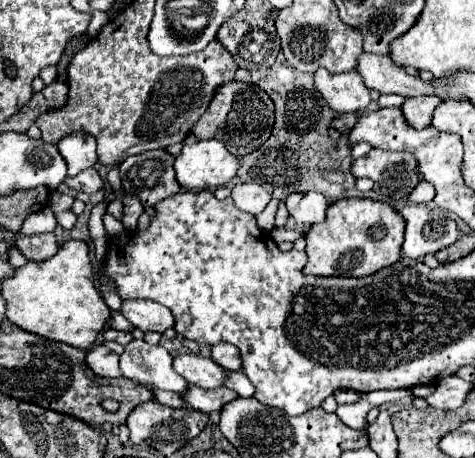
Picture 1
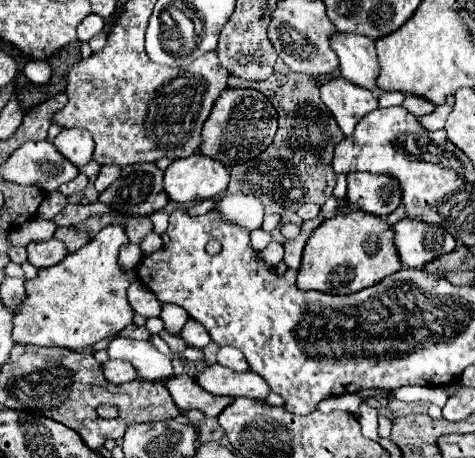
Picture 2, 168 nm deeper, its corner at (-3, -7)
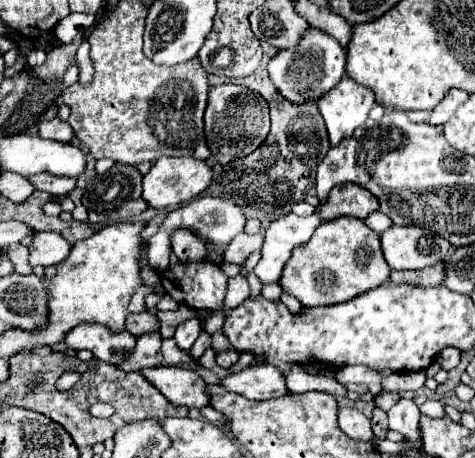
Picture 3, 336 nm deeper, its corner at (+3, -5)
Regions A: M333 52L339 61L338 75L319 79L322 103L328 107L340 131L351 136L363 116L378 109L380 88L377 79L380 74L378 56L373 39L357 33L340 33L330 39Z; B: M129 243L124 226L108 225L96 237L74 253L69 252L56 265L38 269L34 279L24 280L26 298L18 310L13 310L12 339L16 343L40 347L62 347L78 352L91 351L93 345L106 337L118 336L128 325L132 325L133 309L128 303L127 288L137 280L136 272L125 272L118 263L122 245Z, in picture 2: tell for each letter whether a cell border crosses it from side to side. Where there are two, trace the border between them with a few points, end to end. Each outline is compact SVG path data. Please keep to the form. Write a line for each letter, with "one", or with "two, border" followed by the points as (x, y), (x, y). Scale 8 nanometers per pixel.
A: two, border (338, 73), (354, 84), (369, 88), (377, 93)
B: one

